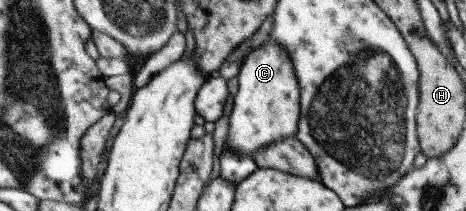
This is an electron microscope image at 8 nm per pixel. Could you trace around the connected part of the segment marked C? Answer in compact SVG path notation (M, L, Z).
M272 38L254 48L236 76L239 89L229 115L229 131L224 145L228 150L255 155L282 138L296 137L302 117L299 75L292 56Z

